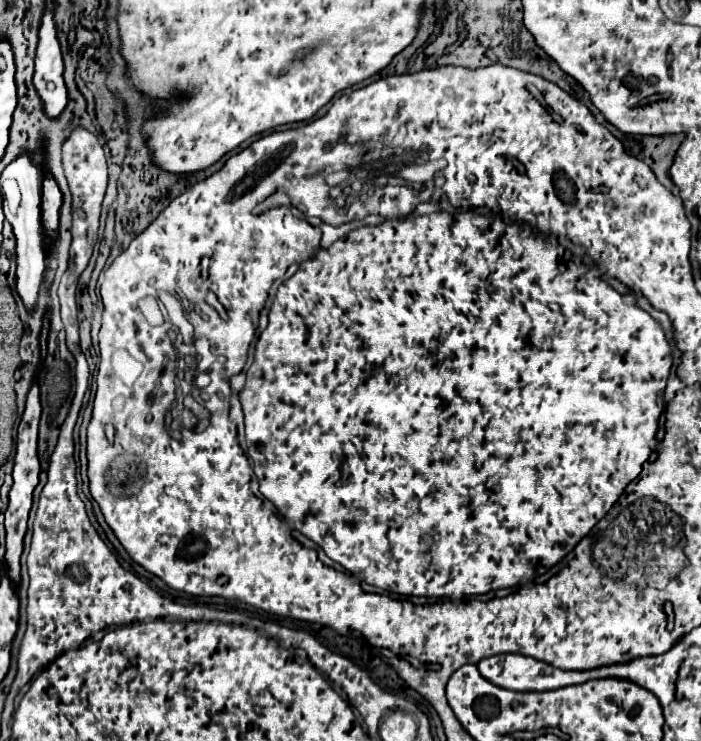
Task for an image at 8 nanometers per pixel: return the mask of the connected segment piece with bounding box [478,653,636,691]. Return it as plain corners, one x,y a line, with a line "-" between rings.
506,653
506,655
492,655
488,659
482,659
478,663
478,669
484,675
484,679
488,679
490,683
504,687
504,689
512,689
512,691
550,691
550,689
580,685
580,683
592,681
592,679
608,679
608,677
626,679
626,681
636,683
636,659
630,663
624,663
624,665
610,665
610,667
600,667
600,669
592,669
592,671
562,671
544,661
536,661
534,657

